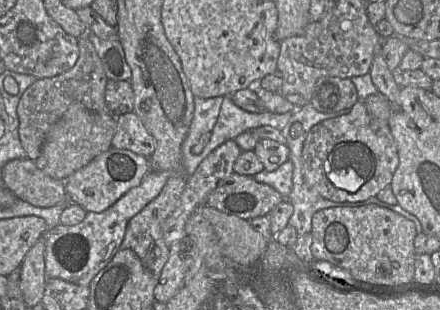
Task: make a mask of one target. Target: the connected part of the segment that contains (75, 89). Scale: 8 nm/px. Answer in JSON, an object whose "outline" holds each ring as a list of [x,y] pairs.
{"outline":[[[88,33],[78,38],[78,47],[79,56],[72,68],[50,78],[36,79],[24,91],[18,102],[19,139],[27,158],[33,161],[40,155],[47,132],[62,117],[71,103],[80,102],[93,112],[111,114],[105,101],[108,78]]]}

